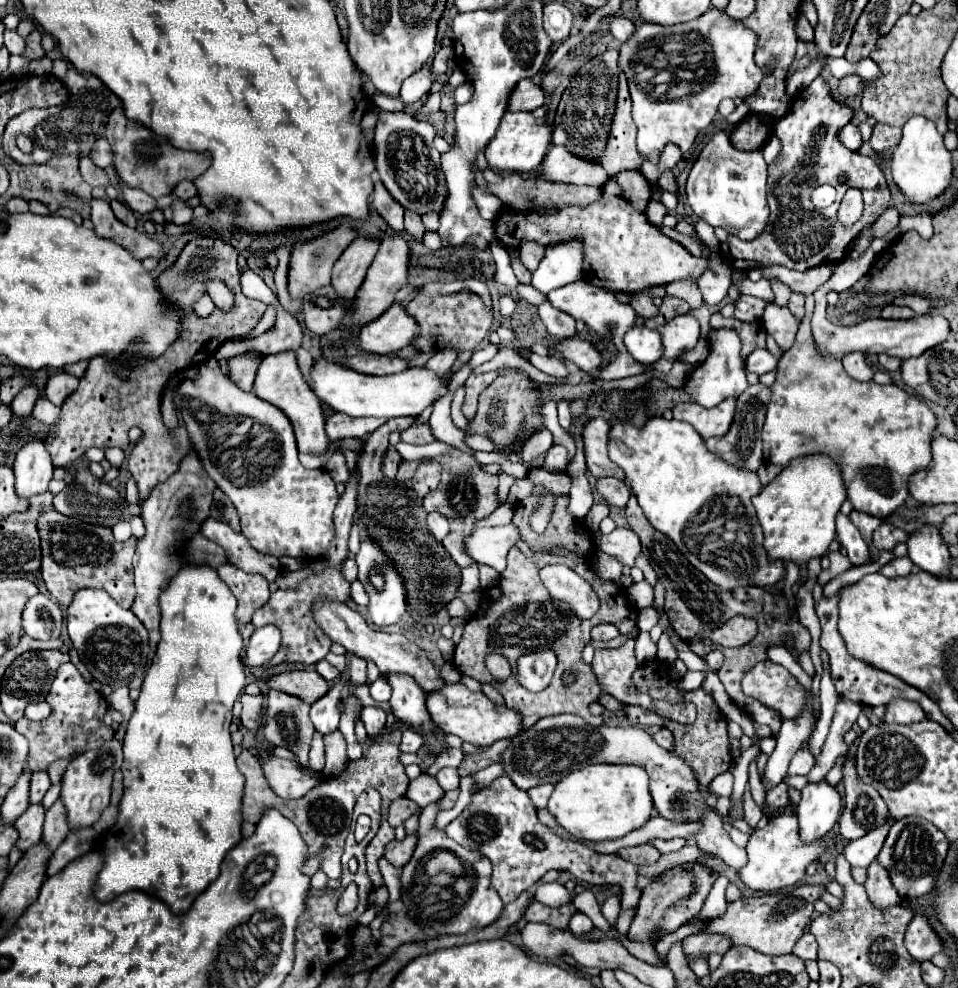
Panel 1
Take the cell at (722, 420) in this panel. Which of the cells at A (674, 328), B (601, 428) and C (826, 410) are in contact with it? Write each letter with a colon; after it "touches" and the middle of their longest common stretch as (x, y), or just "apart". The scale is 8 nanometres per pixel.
A: apart
B: apart
C: apart

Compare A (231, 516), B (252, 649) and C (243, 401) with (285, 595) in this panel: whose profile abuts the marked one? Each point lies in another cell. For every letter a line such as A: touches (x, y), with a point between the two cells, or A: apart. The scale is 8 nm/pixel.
A: apart
B: touches (278, 630)
C: touches (334, 527)

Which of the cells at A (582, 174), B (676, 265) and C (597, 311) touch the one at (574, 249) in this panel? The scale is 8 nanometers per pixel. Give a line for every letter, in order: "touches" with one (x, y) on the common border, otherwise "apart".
A: apart
B: touches (582, 250)
C: touches (564, 285)

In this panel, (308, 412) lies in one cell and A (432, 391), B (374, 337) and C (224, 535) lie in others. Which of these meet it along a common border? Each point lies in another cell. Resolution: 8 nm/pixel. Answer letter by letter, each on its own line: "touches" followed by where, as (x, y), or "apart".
A: touches (318, 398)
B: apart
C: apart

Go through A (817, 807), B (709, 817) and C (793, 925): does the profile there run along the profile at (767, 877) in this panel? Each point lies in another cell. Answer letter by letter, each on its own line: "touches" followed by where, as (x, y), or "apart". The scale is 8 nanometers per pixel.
A: touches (798, 833)
B: touches (746, 859)
C: touches (785, 889)

